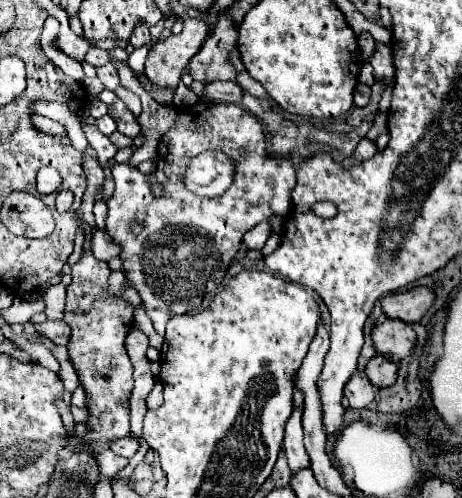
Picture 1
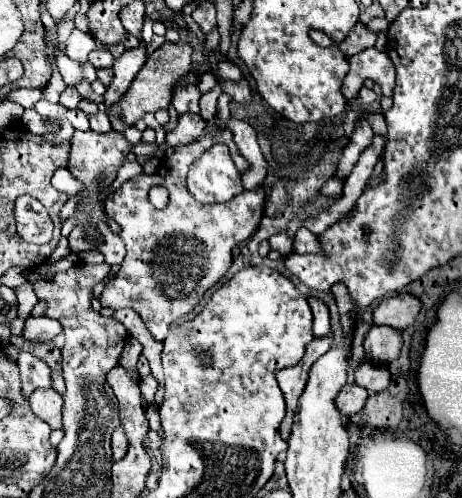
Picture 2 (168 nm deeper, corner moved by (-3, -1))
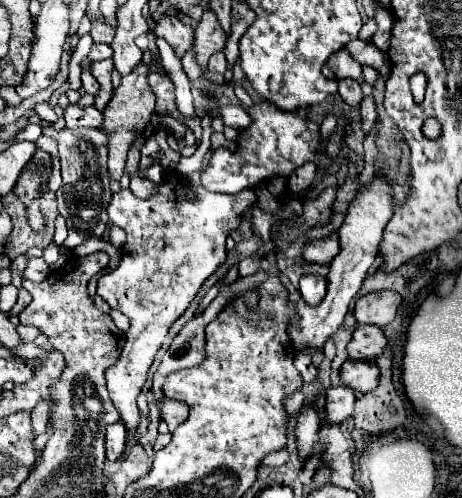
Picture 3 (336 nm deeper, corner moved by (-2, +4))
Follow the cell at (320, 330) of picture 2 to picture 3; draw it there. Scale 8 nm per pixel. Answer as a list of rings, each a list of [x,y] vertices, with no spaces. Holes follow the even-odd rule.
[[[304,275],[300,279],[300,295],[308,305],[318,305],[322,297],[326,297],[326,279],[316,275]]]

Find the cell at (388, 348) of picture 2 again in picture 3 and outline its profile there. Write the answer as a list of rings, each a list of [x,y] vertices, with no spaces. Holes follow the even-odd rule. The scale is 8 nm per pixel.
[[[358,325],[352,335],[352,341],[348,343],[348,353],[350,353],[350,359],[370,361],[380,357],[386,345],[388,345],[388,339],[380,327]]]

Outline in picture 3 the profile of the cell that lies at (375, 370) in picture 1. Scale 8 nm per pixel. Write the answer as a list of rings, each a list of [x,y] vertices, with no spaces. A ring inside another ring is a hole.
[[[346,361],[340,369],[340,377],[344,385],[364,395],[378,387],[380,369],[376,367],[374,361],[368,361],[368,363],[366,361]]]

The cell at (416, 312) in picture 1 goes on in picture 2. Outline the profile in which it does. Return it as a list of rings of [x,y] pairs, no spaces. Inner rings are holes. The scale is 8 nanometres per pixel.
[[[397,294],[379,302],[373,310],[373,324],[391,326],[395,330],[405,330],[415,322],[421,310],[421,302],[411,294]]]

